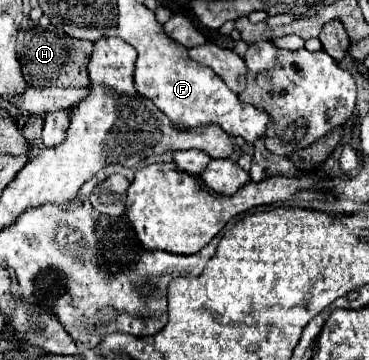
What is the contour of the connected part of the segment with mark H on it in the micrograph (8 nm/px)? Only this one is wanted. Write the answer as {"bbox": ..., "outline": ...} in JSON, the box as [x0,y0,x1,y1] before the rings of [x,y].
{"bbox":[20,27,94,87],"outline":[[[34,27],[24,35],[24,43],[20,49],[20,63],[24,69],[24,77],[28,79],[28,83],[40,85],[40,87],[48,87],[48,85],[88,87],[90,79],[88,79],[86,65],[88,65],[90,53],[92,53],[90,45],[94,45],[94,43],[72,39],[68,35],[56,35],[50,29]]]}

